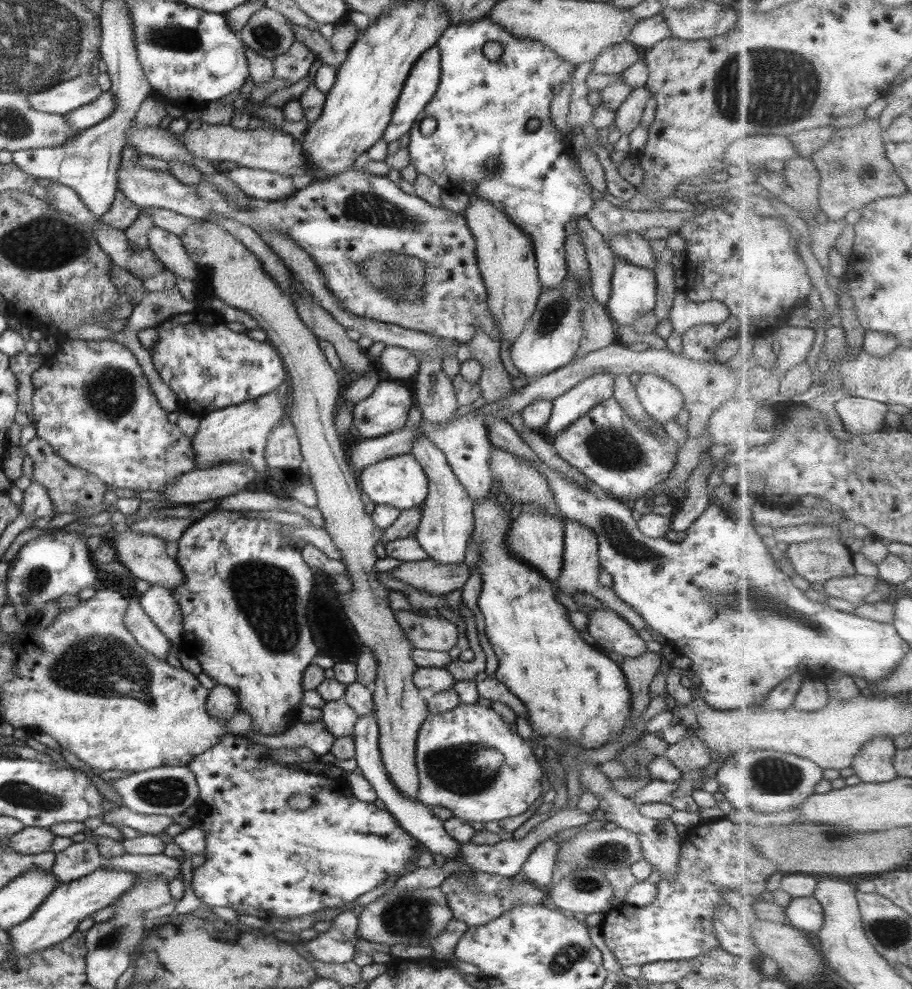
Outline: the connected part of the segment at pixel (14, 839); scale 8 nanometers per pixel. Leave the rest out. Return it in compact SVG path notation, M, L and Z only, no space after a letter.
M29 826L12 835L9 846L20 854L40 854L51 850L54 838L50 829Z

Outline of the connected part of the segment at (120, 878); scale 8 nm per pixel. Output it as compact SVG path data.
M100 868L76 880L59 884L36 909L36 912L28 917L28 920L7 930L8 936L11 936L11 949L7 957L26 956L66 940L72 936L81 920L112 905L120 895L123 895L123 892L128 892L136 881L137 874L134 872Z

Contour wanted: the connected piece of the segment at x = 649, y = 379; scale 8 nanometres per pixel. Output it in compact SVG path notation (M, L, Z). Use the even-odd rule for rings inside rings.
M641 375L635 388L644 410L658 423L664 424L676 419L678 412L685 408L684 396L680 390L661 376Z

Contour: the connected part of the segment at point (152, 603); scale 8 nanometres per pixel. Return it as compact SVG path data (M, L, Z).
M151 587L142 594L139 602L150 621L162 631L171 644L174 644L174 647L180 646L184 638L182 614L176 598L172 596L171 589Z

